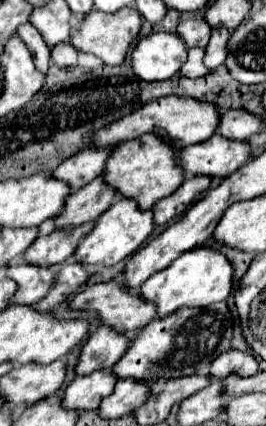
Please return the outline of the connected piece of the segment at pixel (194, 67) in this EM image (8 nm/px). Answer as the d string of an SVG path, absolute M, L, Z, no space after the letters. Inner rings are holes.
M189 49L189 59L181 67L181 75L197 79L197 77L211 73L211 69L207 69L205 63L203 63L203 55L205 55L205 49Z

